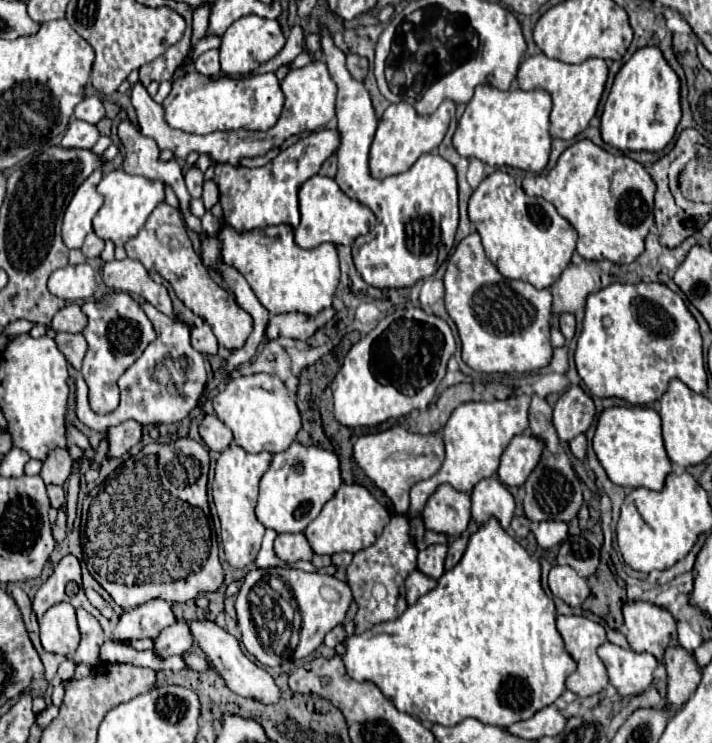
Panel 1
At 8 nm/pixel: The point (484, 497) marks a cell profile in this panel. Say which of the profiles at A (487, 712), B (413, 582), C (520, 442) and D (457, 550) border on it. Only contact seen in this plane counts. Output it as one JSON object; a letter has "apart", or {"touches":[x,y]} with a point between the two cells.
{"A":{"touches":[497,519]},"B":"apart","C":{"touches":[503,482]},"D":"apart"}

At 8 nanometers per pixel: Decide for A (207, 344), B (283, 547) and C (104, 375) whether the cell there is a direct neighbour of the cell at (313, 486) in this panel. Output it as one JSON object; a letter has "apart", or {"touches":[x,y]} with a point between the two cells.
{"A":"apart","B":{"touches":[290,532]},"C":"apart"}

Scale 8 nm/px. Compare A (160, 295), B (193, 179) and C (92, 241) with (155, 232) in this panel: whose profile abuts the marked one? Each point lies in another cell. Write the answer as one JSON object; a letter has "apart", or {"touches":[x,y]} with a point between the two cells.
{"A":{"touches":[139,261]},"B":"apart","C":"apart"}

